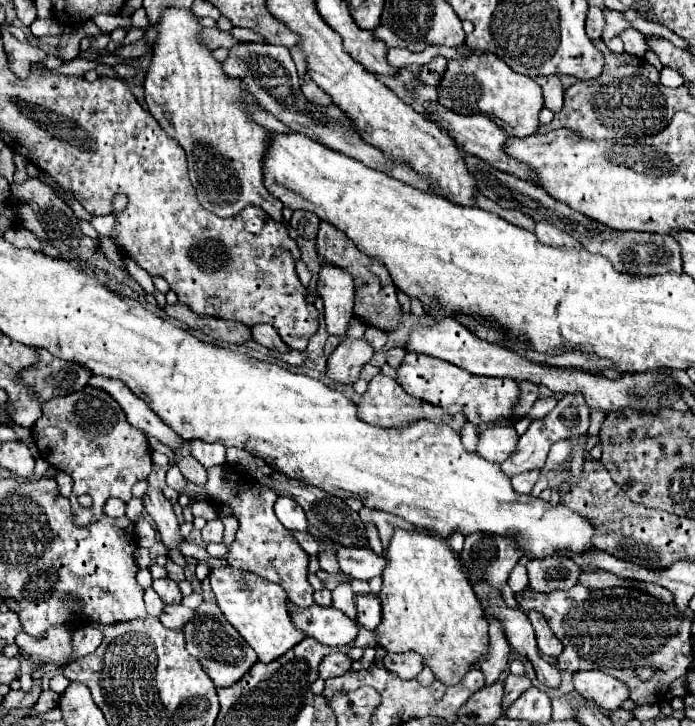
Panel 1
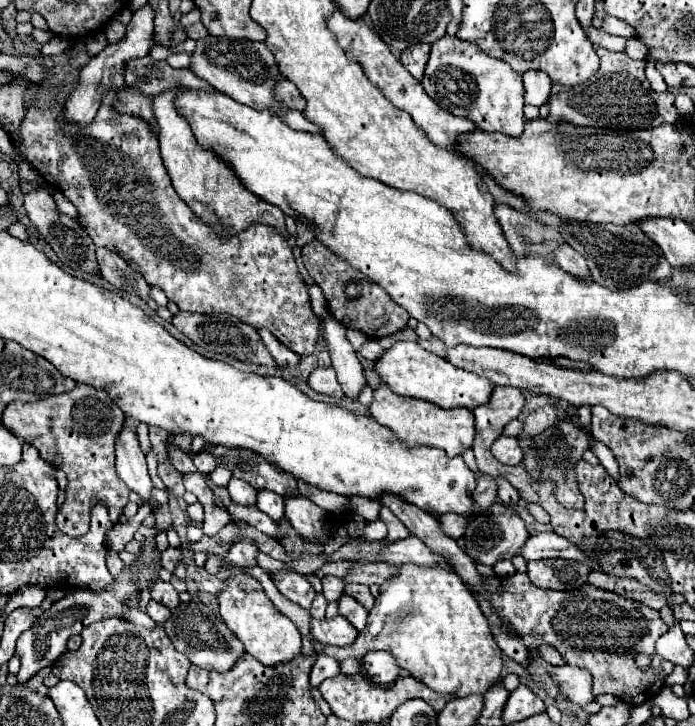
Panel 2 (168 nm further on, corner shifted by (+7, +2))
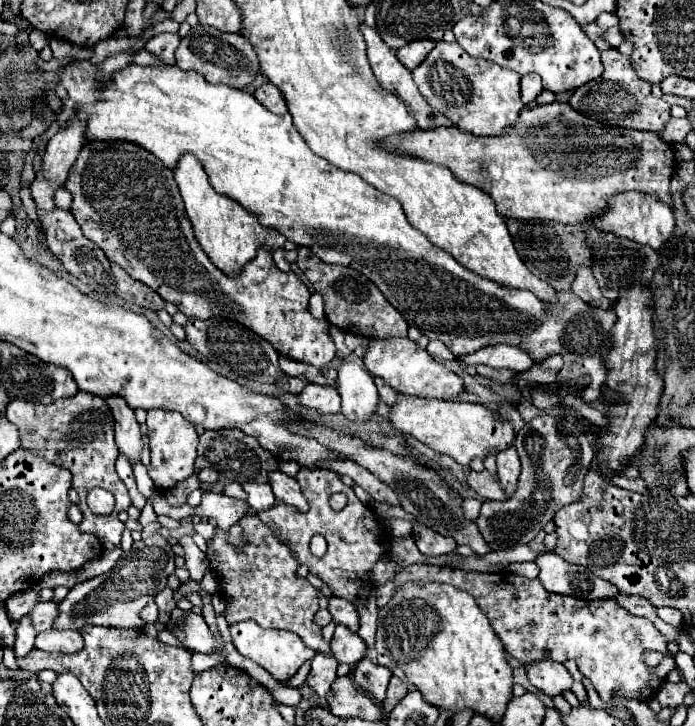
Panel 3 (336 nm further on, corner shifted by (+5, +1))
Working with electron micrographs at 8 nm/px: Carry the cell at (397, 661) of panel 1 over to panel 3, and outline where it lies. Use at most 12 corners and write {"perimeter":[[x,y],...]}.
{"perimeter":[[367,656],[353,670],[355,684],[385,700],[391,670]]}

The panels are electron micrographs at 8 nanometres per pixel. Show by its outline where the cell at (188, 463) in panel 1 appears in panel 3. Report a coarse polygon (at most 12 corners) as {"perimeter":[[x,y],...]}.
{"perimeter":[[203,492],[193,508],[227,530],[243,518],[247,502],[215,492]]}

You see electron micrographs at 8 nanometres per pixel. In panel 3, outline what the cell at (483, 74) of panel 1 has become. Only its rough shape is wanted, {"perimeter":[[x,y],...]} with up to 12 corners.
{"perimeter":[[437,42],[413,70],[423,98],[463,132],[519,120],[521,76]]}

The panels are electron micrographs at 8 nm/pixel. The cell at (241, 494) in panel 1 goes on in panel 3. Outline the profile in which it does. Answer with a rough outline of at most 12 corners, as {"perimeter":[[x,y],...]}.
{"perimeter":[[147,412],[149,476],[161,490],[193,474],[197,432],[179,412]]}

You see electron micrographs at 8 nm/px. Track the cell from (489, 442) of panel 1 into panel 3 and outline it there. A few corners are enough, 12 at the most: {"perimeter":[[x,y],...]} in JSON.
{"perimeter":[[515,446],[497,454],[497,476],[507,496],[515,490],[519,456]]}

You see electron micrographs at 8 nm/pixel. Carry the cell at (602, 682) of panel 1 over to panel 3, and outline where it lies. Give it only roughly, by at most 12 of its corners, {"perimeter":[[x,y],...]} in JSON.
{"perimeter":[[541,660],[527,666],[535,688],[549,696],[575,682],[563,664]]}

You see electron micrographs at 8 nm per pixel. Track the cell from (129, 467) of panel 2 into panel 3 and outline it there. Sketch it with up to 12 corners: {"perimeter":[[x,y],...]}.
{"perimeter":[[107,398],[115,418],[115,442],[129,462],[139,462],[145,444],[133,410]]}

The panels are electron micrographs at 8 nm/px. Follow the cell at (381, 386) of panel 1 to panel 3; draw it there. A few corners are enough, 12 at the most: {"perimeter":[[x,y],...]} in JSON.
{"perimeter":[[397,394],[395,430],[469,464],[513,444],[483,404]]}

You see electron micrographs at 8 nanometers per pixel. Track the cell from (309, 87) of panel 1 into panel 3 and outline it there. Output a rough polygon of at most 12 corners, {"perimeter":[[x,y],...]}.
{"perimeter":[[271,82],[253,92],[267,110],[287,112],[281,90]]}

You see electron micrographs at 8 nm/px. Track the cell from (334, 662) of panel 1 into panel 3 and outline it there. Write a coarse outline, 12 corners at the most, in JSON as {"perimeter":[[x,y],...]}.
{"perimeter":[[315,654],[307,684],[327,698],[337,678],[339,662]]}

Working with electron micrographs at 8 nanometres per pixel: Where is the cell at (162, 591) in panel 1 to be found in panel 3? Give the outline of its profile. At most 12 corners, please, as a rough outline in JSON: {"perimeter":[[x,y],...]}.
{"perimeter":[[167,586],[155,596],[159,622],[167,624],[171,610],[177,606],[173,590]]}

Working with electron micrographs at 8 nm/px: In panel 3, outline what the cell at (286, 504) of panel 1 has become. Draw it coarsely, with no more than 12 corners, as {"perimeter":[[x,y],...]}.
{"perimeter":[[243,484],[247,502],[269,510],[275,496],[269,484]]}

